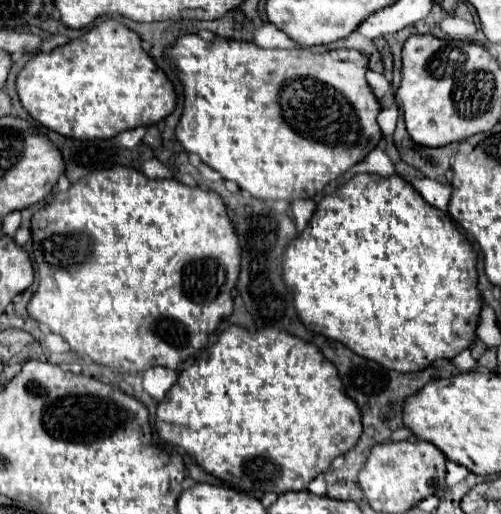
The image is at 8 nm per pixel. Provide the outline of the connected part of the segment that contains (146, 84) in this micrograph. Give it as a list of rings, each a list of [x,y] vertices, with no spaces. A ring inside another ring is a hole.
[[[106,19],[106,21],[98,23],[98,25],[92,27],[88,33],[84,33],[80,39],[72,39],[72,41],[68,41],[66,45],[56,47],[56,49],[50,51],[50,53],[38,53],[38,55],[34,55],[34,57],[22,67],[22,71],[20,71],[18,77],[16,77],[16,93],[18,93],[18,97],[20,97],[22,107],[28,111],[28,115],[30,115],[34,121],[38,121],[38,123],[44,125],[46,129],[56,131],[56,133],[60,133],[60,135],[64,135],[64,137],[82,139],[82,141],[90,141],[90,139],[110,139],[110,137],[116,137],[118,133],[122,133],[122,131],[126,131],[126,129],[134,129],[134,127],[140,127],[140,125],[154,125],[154,123],[162,121],[166,115],[170,115],[172,109],[174,109],[174,105],[176,105],[176,93],[174,93],[172,83],[170,83],[170,81],[166,79],[166,75],[156,67],[156,63],[152,61],[152,57],[142,49],[140,37],[138,37],[134,31],[130,31],[128,27],[124,27],[120,21],[116,21],[116,19]]]

